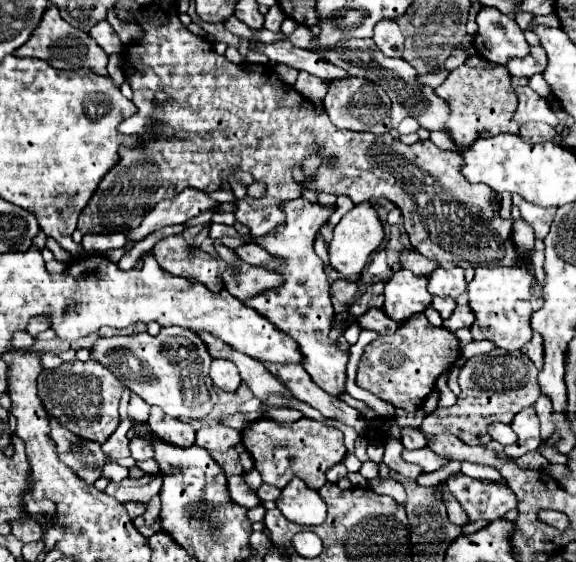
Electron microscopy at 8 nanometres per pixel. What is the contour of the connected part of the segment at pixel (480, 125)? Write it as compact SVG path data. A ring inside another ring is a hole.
M460 65L454 69L448 79L436 87L436 93L446 99L452 107L452 117L446 123L446 129L452 133L452 139L456 145L472 145L480 137L492 137L498 133L512 133L518 135L530 144L545 141L552 141L558 131L552 125L522 125L517 127L517 123L510 115L516 115L518 107L518 97L514 93L514 87L510 85L510 73L502 65L494 67L482 67L482 69L470 69L466 65ZM522 127L526 127L523 131Z

